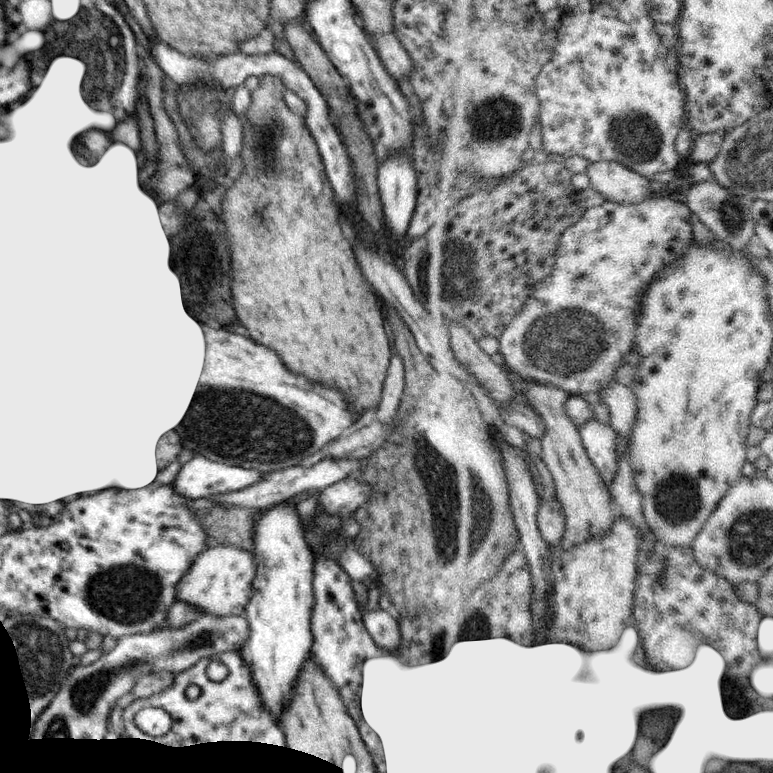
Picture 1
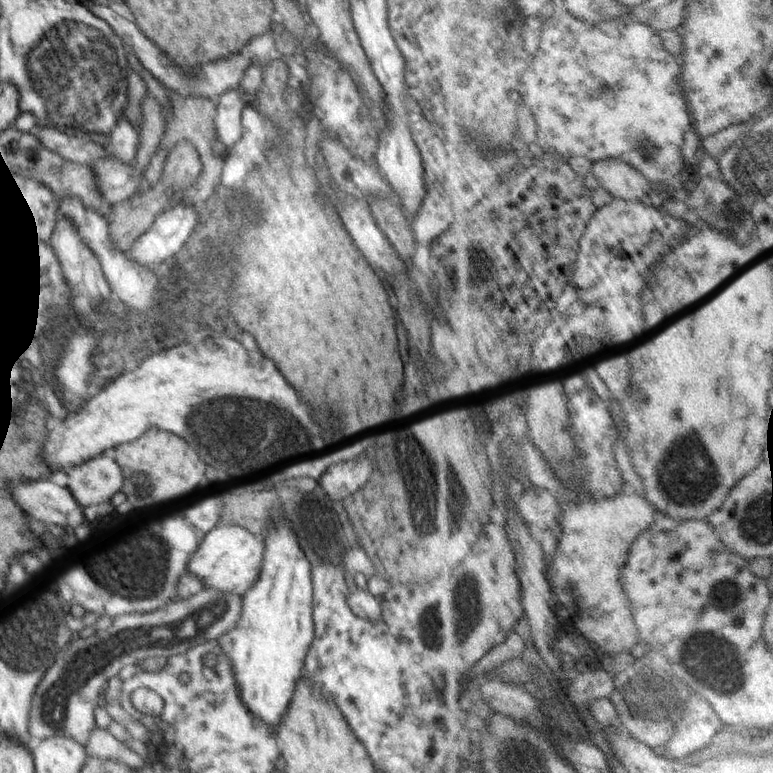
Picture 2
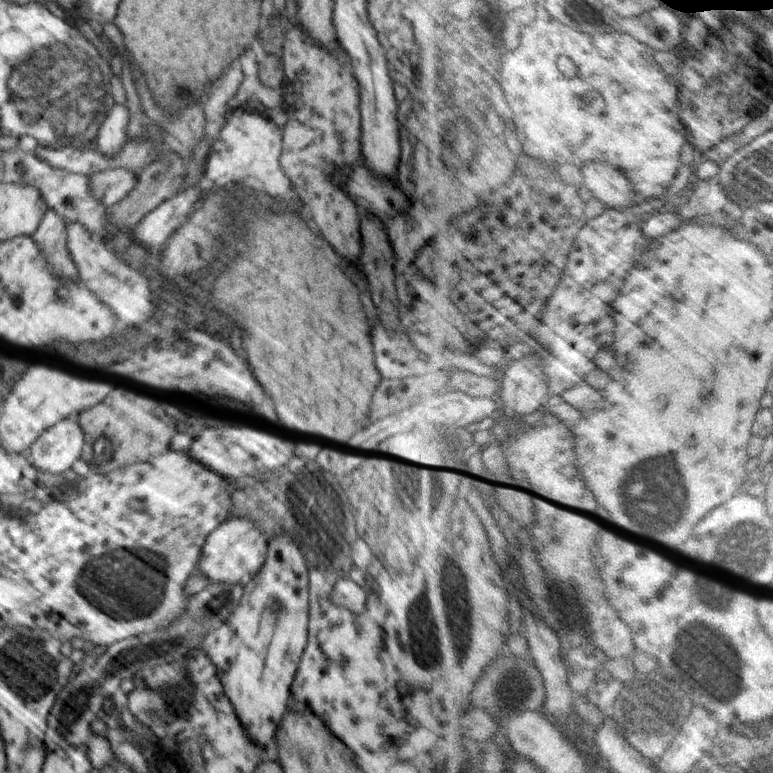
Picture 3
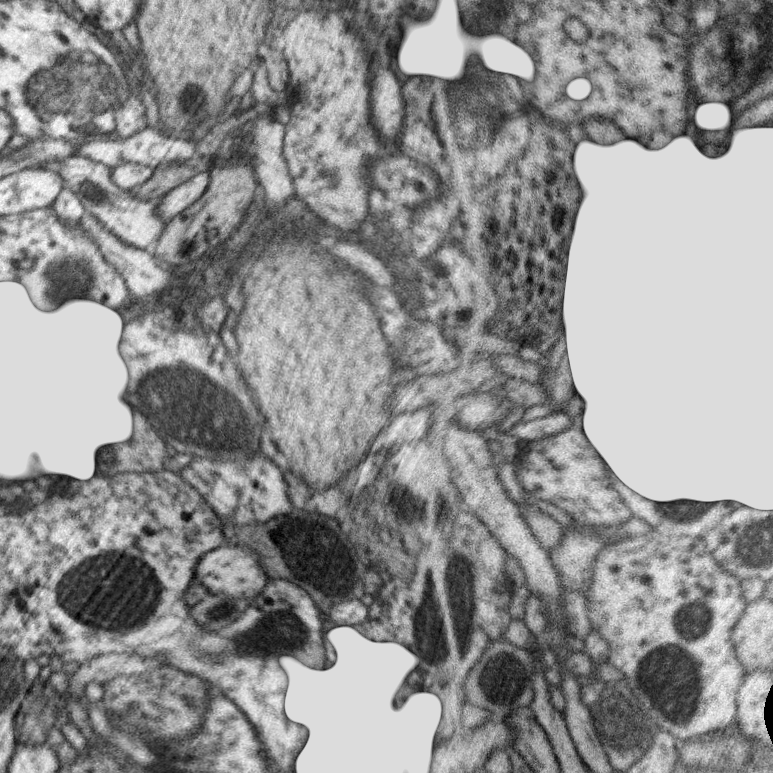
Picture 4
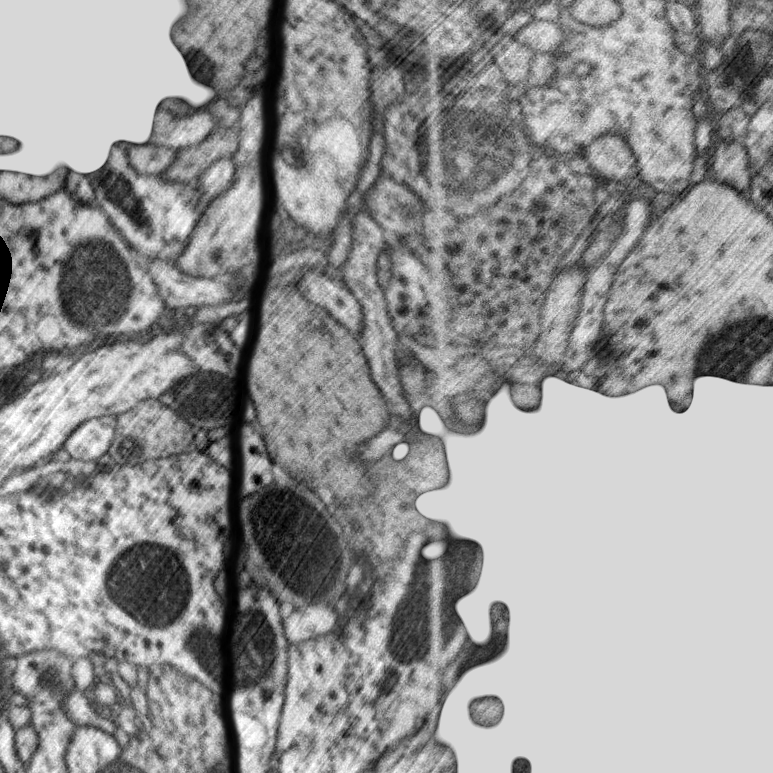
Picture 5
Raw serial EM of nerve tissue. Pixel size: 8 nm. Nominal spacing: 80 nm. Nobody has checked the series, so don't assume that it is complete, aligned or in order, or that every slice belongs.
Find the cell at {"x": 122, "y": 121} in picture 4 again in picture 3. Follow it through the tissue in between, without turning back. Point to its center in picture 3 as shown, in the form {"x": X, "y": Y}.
{"x": 112, "y": 137}

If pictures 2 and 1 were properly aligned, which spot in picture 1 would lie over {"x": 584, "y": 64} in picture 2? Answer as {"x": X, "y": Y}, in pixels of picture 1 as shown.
{"x": 593, "y": 60}

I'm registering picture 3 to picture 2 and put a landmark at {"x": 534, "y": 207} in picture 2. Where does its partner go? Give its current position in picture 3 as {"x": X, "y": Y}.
{"x": 521, "y": 225}

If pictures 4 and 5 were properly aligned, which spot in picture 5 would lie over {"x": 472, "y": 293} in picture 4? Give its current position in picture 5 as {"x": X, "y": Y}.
{"x": 431, "y": 307}

